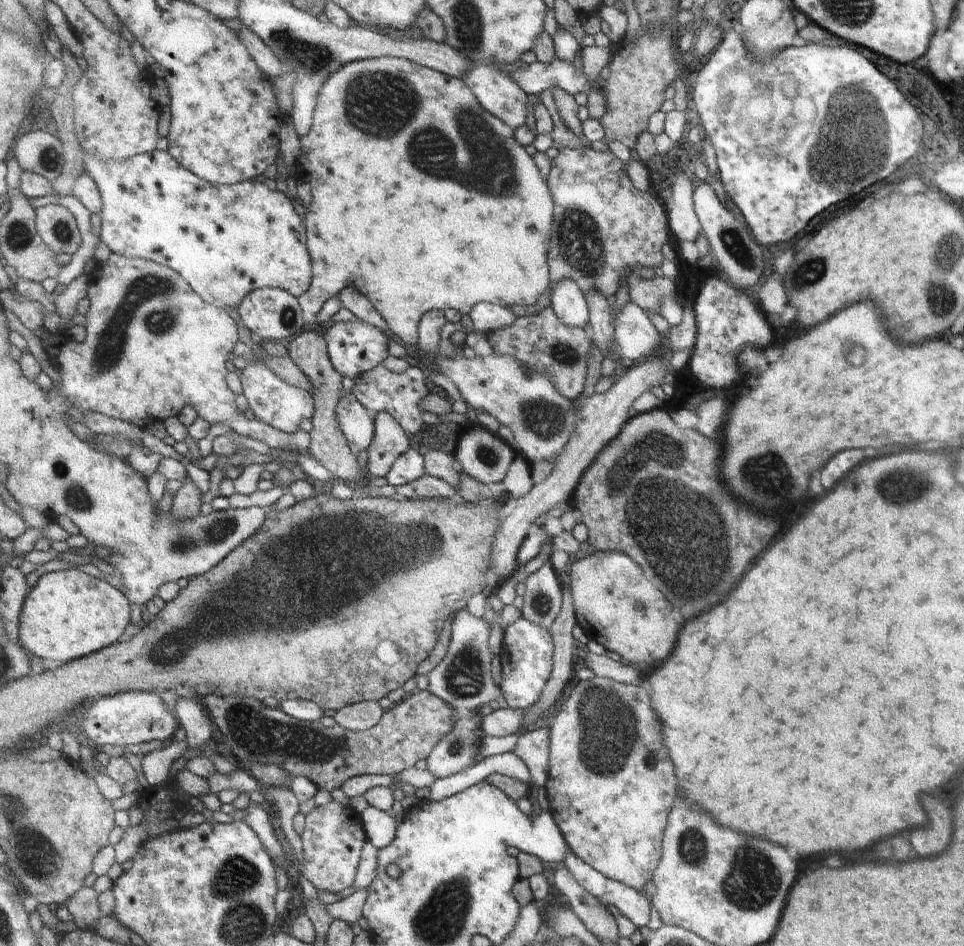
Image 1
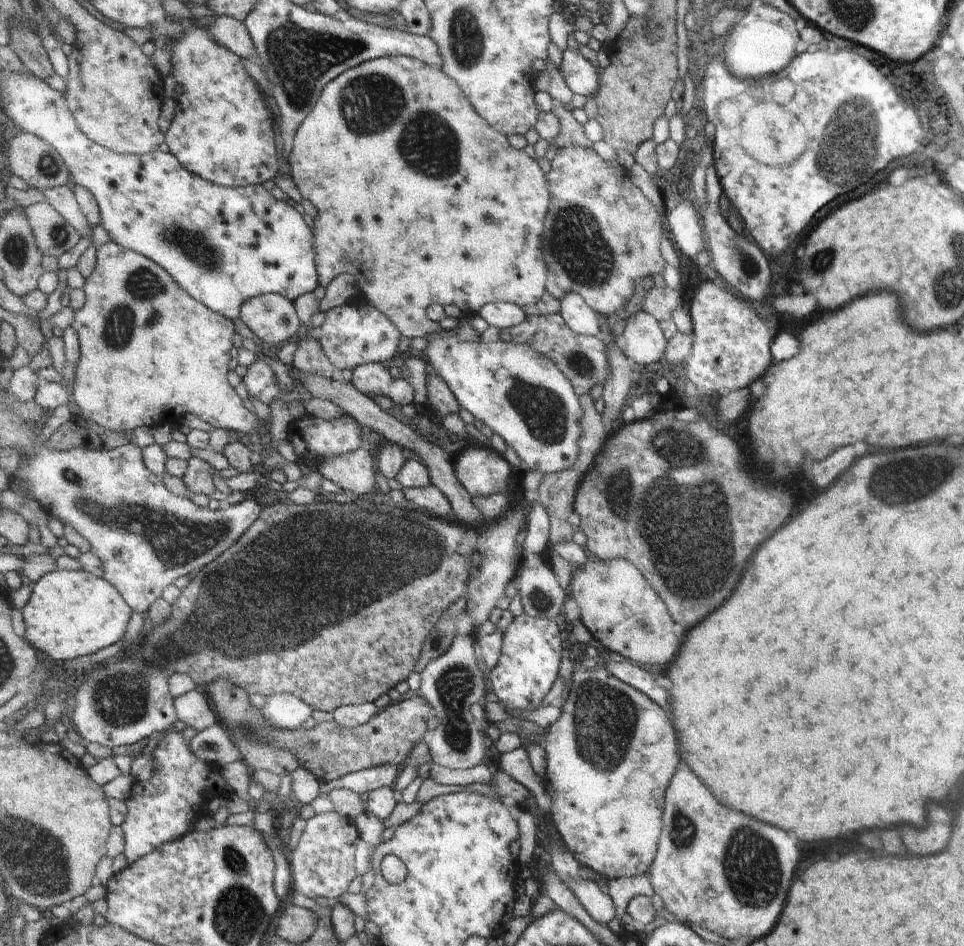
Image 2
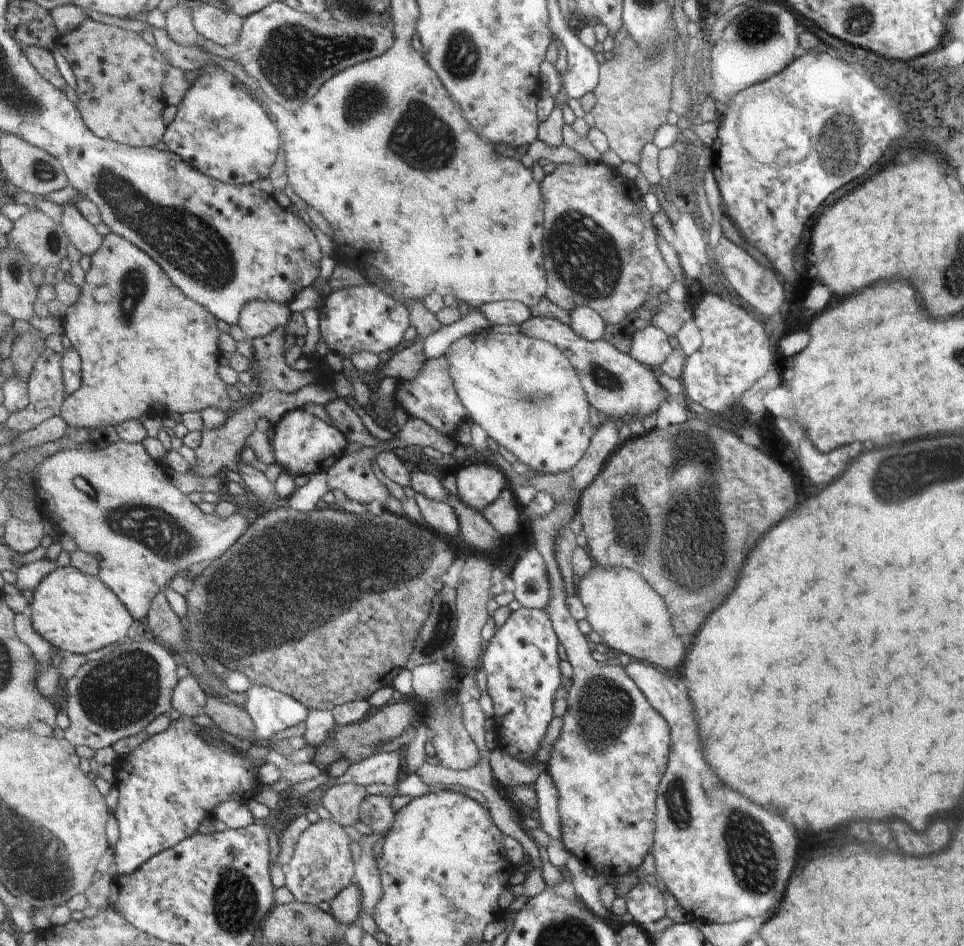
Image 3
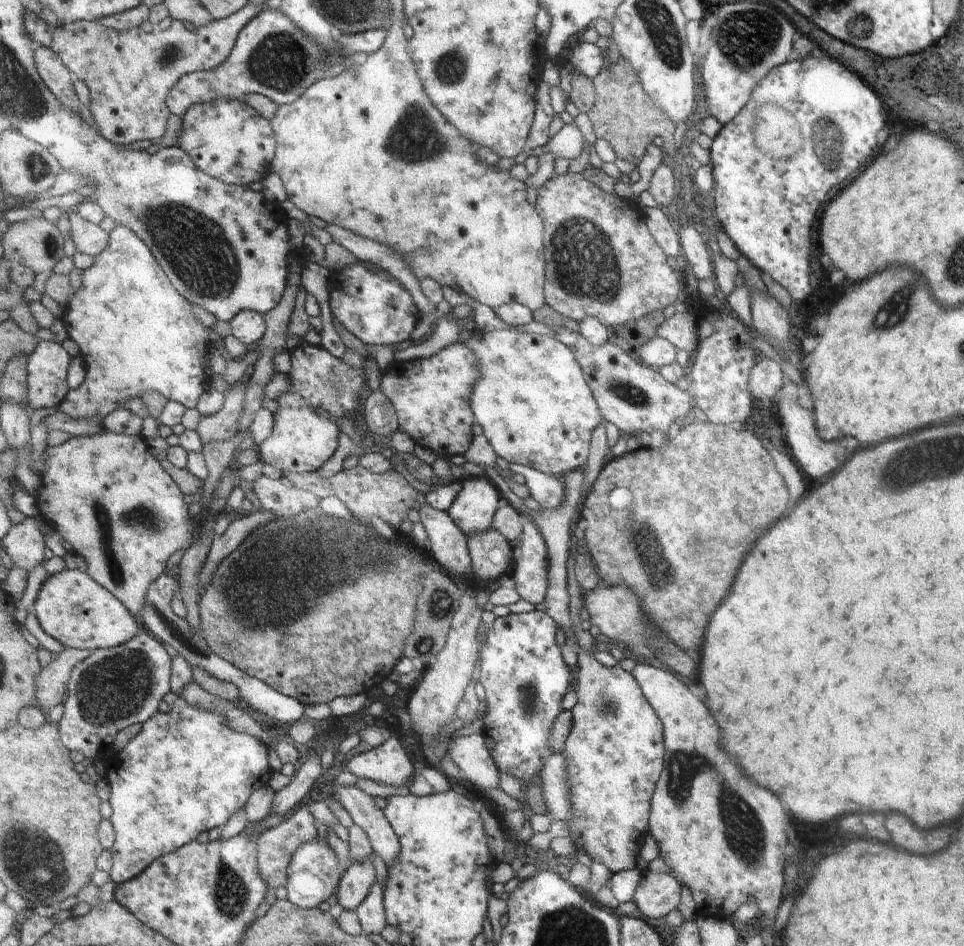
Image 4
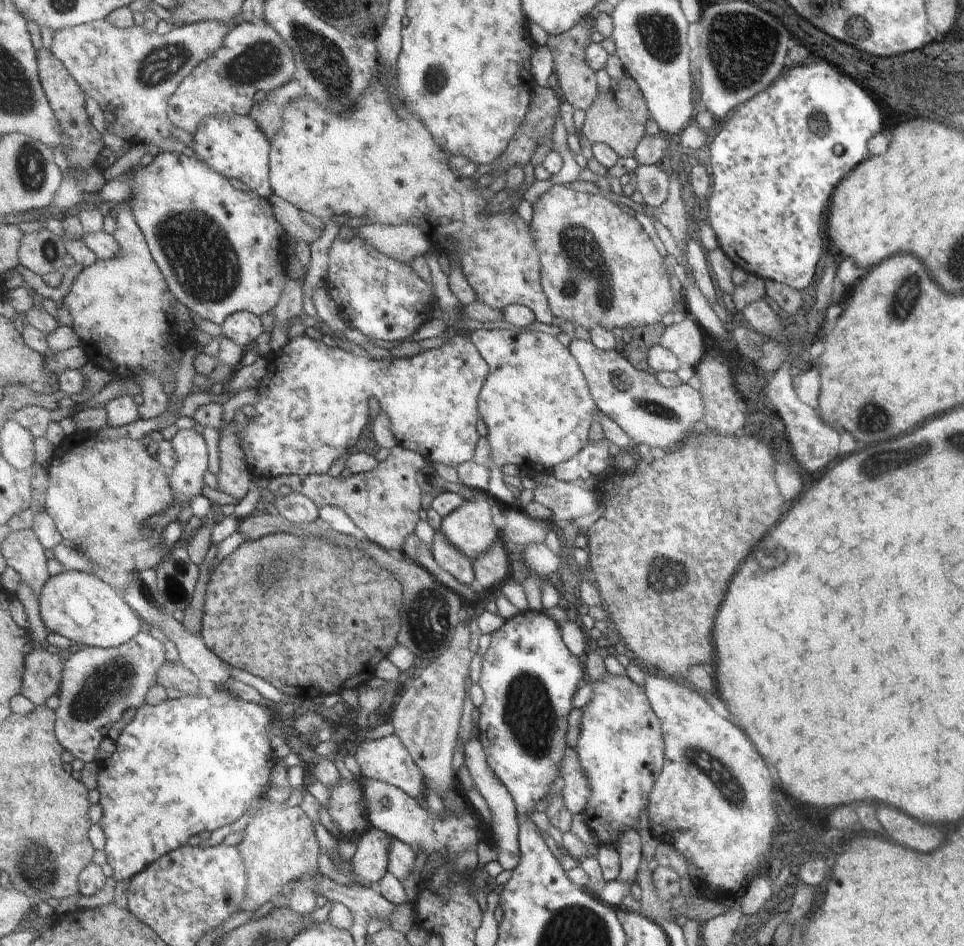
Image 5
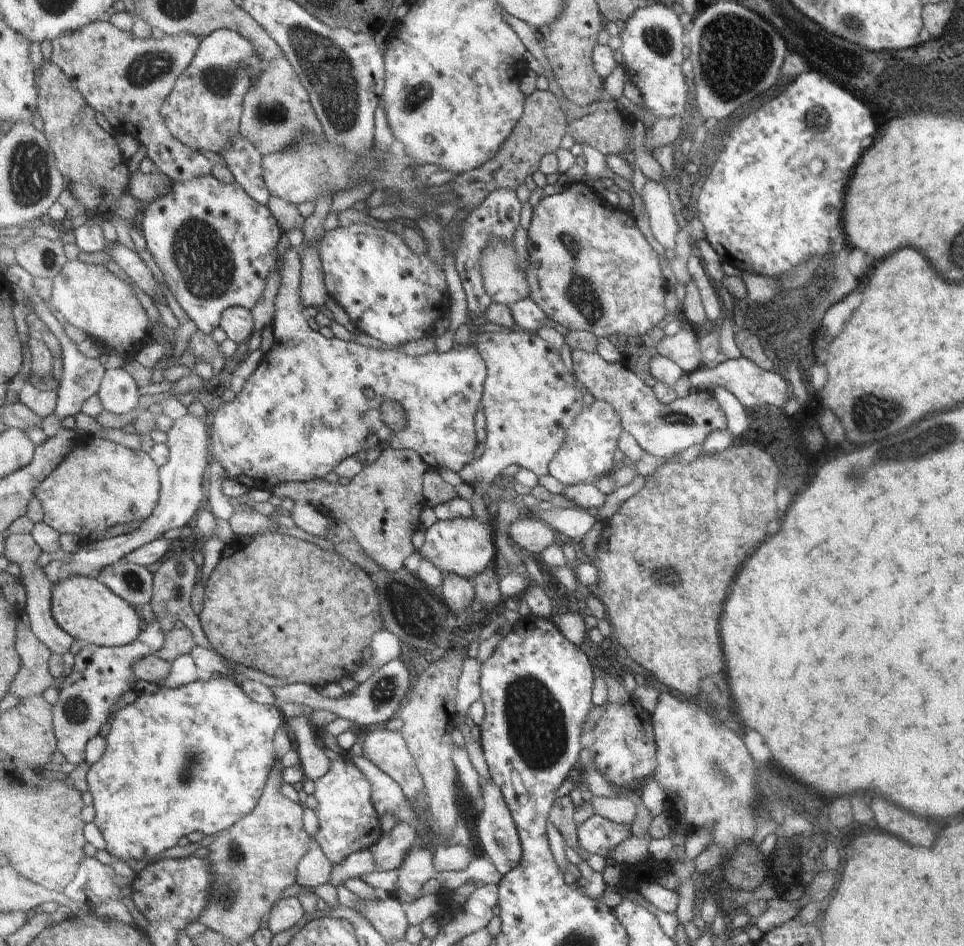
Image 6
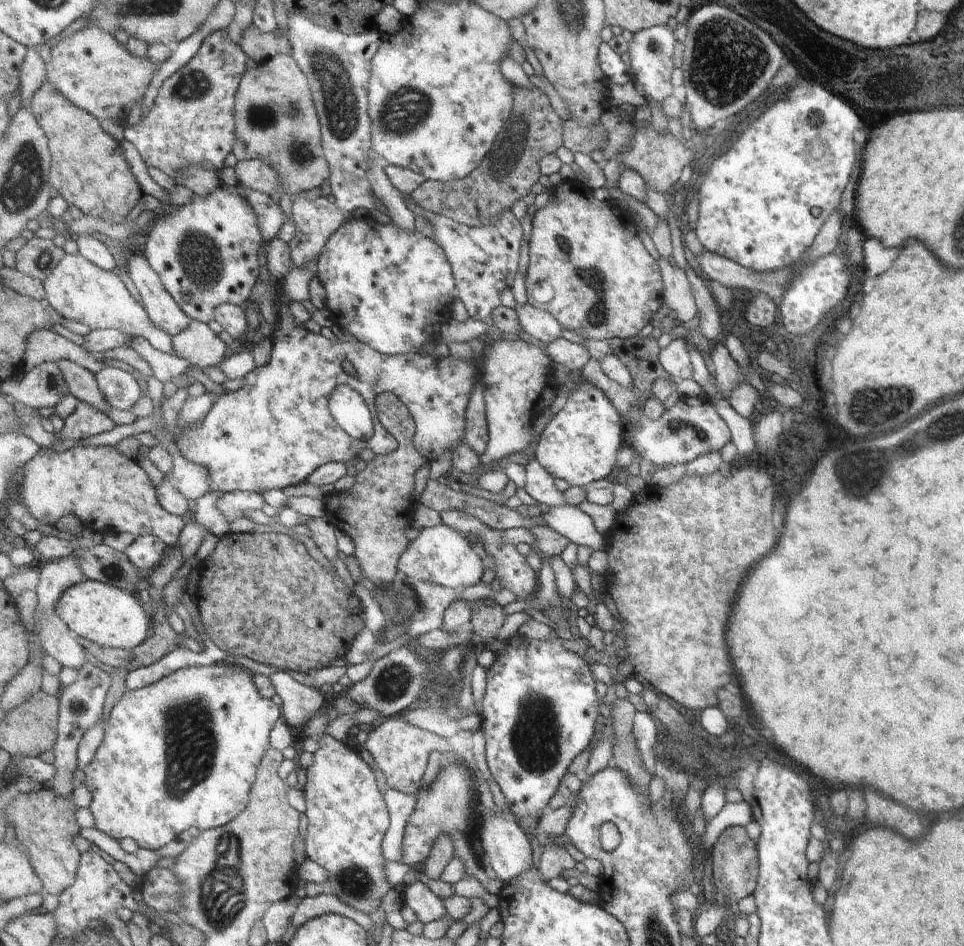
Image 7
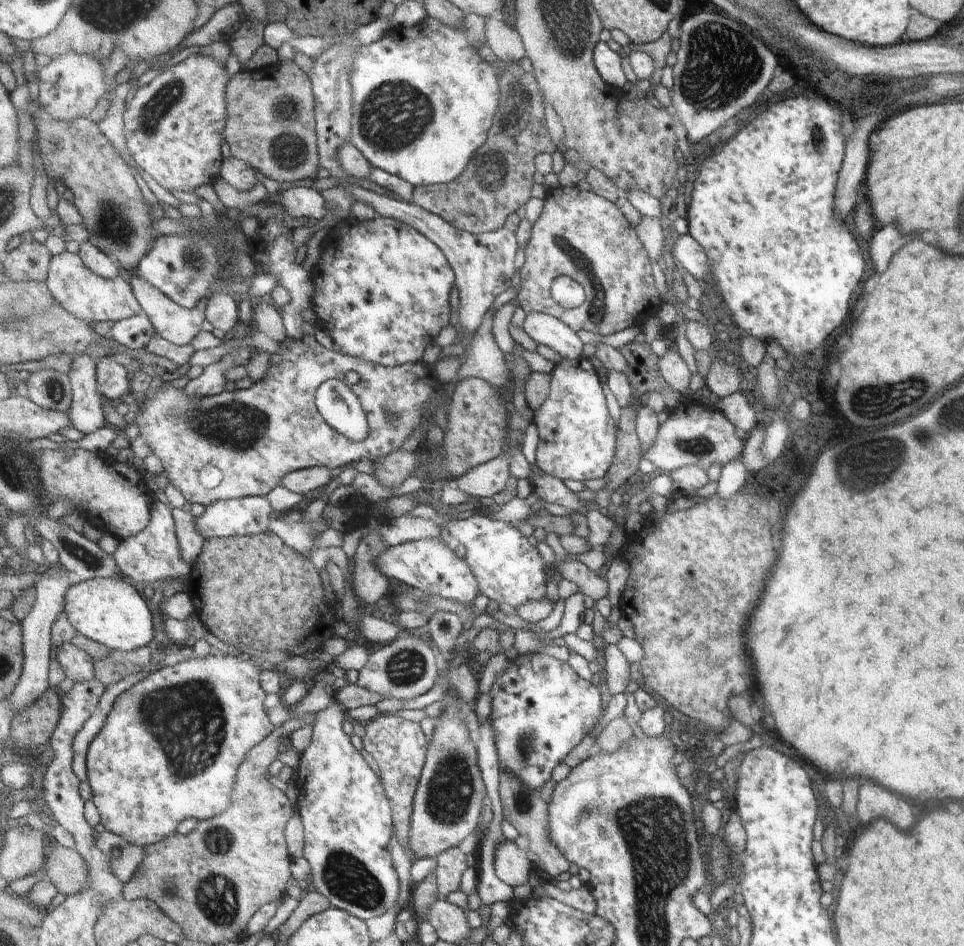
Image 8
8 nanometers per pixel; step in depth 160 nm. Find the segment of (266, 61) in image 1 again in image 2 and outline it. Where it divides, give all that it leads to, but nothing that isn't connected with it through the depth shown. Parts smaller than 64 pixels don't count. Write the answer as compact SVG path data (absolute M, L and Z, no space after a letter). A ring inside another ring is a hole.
M215 16L207 30L220 45L226 46L232 53L251 60L256 56L254 40L244 22L233 17Z

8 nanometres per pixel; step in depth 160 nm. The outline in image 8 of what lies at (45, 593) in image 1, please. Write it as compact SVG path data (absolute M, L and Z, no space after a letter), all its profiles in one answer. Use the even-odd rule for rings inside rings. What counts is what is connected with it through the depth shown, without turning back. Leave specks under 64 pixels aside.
M115 578L82 581L68 589L64 611L70 624L87 638L113 651L131 652L155 638L155 621L149 604L131 584Z

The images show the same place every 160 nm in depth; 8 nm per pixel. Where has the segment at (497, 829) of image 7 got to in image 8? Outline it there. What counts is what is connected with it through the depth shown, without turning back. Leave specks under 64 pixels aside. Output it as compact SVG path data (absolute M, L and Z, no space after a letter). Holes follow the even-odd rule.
M506 840L496 850L495 870L502 882L519 887L531 880L534 862L529 851L522 850L512 840Z

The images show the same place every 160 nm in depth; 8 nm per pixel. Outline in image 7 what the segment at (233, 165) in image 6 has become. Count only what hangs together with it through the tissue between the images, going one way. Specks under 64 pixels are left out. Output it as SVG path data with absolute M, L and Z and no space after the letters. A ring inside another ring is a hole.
M243 186L243 188L247 194L246 200L258 215L259 230L262 231L265 243L268 244L282 233L285 222L289 220L287 212L270 195L251 190L247 186Z

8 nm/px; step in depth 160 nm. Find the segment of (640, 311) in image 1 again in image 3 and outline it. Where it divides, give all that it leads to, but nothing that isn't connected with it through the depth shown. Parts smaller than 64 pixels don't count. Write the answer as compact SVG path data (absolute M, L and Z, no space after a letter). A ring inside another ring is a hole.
M654 325L645 328L645 330L639 330L633 342L630 356L644 366L661 367L674 352L669 338L663 330Z

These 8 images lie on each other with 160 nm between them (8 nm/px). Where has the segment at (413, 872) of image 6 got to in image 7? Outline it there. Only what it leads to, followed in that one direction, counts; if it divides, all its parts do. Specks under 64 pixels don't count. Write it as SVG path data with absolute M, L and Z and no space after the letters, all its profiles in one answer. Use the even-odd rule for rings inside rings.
M416 881L413 884L402 886L399 890L401 902L414 912L416 919L423 925L435 922L449 915L449 910L439 896L431 892L431 888Z

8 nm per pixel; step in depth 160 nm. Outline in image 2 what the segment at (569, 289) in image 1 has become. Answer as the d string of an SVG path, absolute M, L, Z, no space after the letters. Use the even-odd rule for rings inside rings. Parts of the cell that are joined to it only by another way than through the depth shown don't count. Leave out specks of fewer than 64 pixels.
M568 292L561 300L560 313L576 333L601 336L600 314L578 292Z

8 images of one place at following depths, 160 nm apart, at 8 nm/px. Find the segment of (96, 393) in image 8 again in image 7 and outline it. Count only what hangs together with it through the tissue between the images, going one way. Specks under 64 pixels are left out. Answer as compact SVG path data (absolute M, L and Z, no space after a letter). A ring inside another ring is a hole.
M85 400L77 404L77 410L64 420L64 427L55 433L57 444L50 448L51 452L66 452L80 445L88 436L103 434L113 430L116 423L107 414L94 408Z

